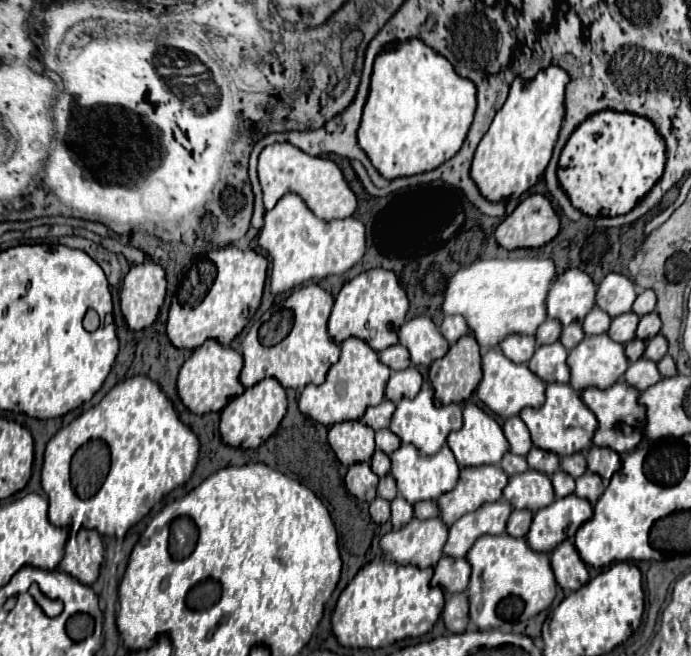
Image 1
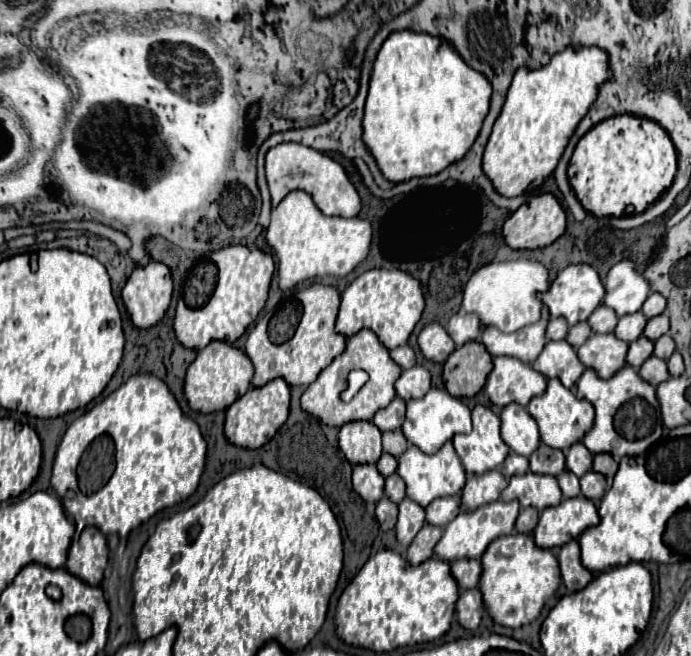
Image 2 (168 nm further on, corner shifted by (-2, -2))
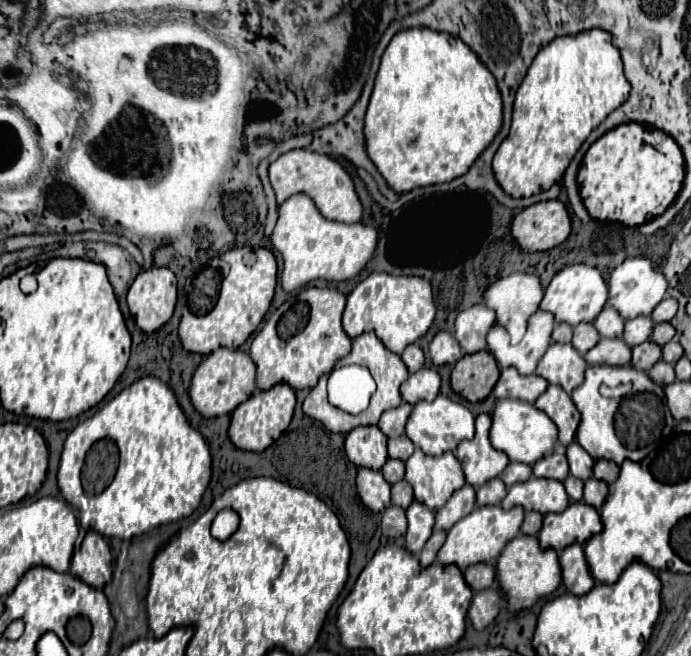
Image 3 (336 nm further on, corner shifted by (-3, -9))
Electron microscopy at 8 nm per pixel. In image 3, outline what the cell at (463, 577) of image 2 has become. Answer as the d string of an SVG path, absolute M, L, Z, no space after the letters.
M474 564L464 570L464 578L472 590L486 590L496 584L496 564Z

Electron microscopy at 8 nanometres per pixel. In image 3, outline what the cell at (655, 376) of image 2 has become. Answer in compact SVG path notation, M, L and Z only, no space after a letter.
M664 360L656 362L656 366L652 366L652 370L648 374L660 386L668 386L668 384L674 382L674 366L668 364L668 362L664 362Z

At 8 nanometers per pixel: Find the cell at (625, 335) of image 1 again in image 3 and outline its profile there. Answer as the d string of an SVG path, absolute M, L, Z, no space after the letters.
M636 316L632 320L626 320L626 326L624 326L624 342L628 346L638 346L646 340L650 340L652 336L652 330L654 330L654 322L650 316Z

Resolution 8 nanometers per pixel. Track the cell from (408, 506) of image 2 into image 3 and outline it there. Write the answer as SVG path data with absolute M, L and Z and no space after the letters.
M412 502L412 506L406 510L408 516L408 532L406 532L406 548L418 556L424 548L426 540L432 534L434 528L434 512L428 510L422 502Z

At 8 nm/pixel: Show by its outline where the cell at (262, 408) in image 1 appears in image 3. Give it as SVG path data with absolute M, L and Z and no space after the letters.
M276 384L270 390L256 392L252 398L242 402L232 412L232 420L230 420L232 444L240 450L250 450L250 452L266 450L288 428L294 414L294 404L296 404L296 396L294 396L292 386L288 384Z

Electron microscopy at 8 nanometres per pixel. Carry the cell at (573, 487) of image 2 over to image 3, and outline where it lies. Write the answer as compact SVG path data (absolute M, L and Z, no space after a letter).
M568 476L564 480L564 486L566 486L566 492L572 500L582 500L582 490L584 490L584 482L580 478L572 478Z

